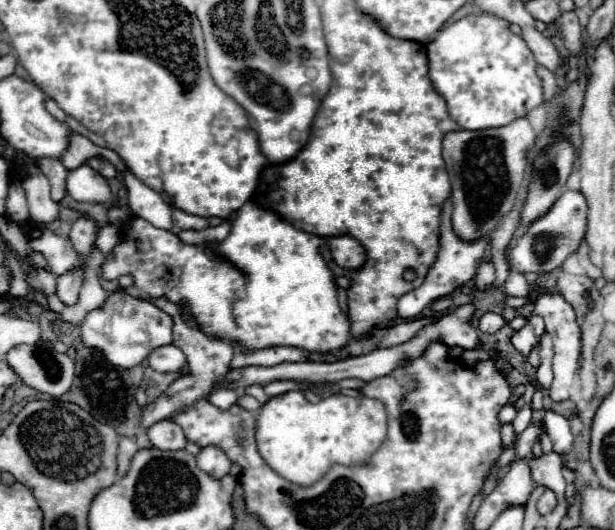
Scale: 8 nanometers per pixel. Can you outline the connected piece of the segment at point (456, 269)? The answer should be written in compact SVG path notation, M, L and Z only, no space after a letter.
M447 199L443 203L443 211L441 211L441 247L439 247L439 253L437 253L437 259L433 263L433 267L429 269L425 281L421 287L405 293L399 303L397 303L397 311L399 311L399 317L403 319L413 319L417 317L427 305L431 305L433 301L453 293L457 287L465 285L467 281L471 281L477 273L477 267L481 265L483 257L485 257L485 247L487 247L489 239L479 239L479 241L461 241L453 229L451 229L451 199Z

